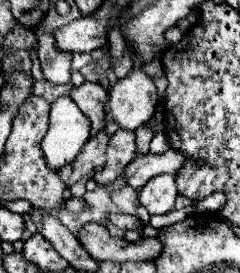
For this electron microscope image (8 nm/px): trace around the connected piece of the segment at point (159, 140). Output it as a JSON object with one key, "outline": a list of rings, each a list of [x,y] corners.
{"outline":[[[165,132],[157,133],[149,146],[149,152],[152,154],[160,154],[170,148]]]}

